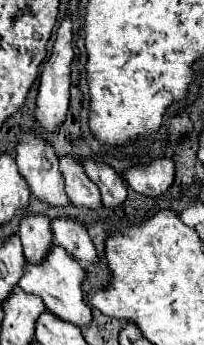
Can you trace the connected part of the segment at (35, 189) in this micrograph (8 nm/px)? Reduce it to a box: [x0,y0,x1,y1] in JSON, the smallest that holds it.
[16,134,70,208]

